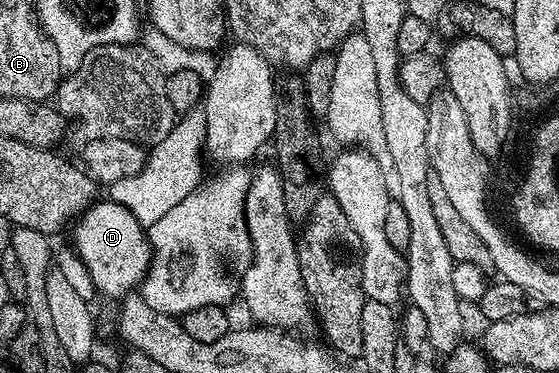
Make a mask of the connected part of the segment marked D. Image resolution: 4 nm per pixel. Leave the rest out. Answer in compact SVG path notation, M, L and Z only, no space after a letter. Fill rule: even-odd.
M99 200L76 219L74 228L73 248L82 258L101 296L124 299L144 281L152 250L148 233L127 208L110 200Z

